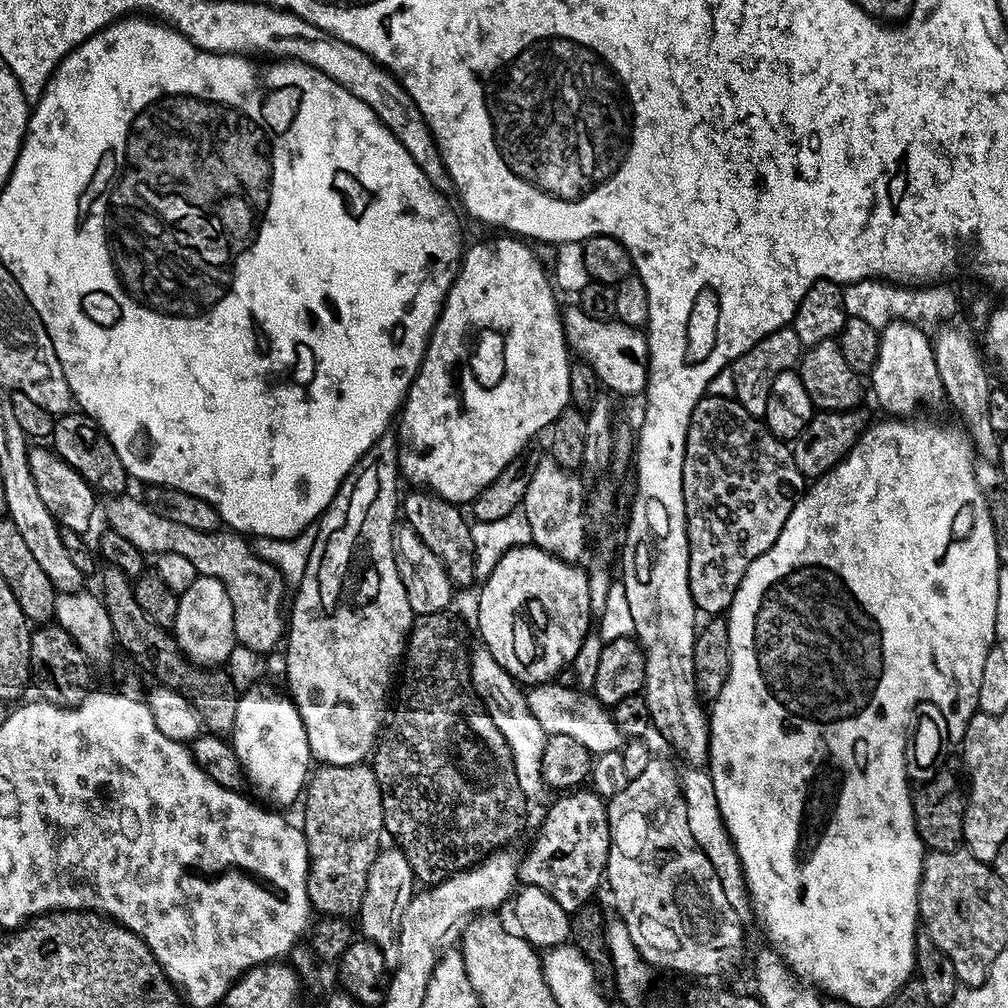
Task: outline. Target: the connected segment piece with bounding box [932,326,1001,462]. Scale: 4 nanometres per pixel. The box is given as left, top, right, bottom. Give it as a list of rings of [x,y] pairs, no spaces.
[[[952,326],[941,327],[944,329],[932,340],[932,353],[934,362],[938,362],[938,374],[942,378],[944,396],[952,403],[953,410],[960,415],[959,423],[966,429],[966,435],[972,442],[975,455],[979,459],[981,456],[984,460],[995,462],[1000,453],[1001,437],[990,427],[990,394],[994,384],[993,381],[988,381],[988,372],[984,369],[985,357],[977,341],[975,344],[960,328],[948,327]]]

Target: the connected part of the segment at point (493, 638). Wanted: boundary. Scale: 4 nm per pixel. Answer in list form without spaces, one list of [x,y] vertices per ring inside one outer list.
[[[527,546],[510,549],[493,568],[493,572],[483,581],[484,589],[480,592],[480,609],[476,612],[476,620],[480,623],[480,636],[483,647],[490,650],[490,654],[499,662],[505,670],[517,682],[523,682],[528,686],[535,686],[551,681],[560,671],[571,665],[572,659],[578,654],[585,636],[589,635],[588,623],[594,619],[594,613],[590,606],[590,586],[588,585],[588,572],[583,567],[575,564],[568,564],[565,560],[558,559],[554,554],[535,546]]]

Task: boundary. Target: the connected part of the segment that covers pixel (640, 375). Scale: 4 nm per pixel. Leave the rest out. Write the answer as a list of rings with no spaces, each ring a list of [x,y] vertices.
[[[579,306],[565,307],[562,312],[564,337],[579,359],[586,361],[598,374],[601,385],[609,393],[632,396],[648,386],[648,337],[641,329],[626,326],[618,319],[591,320]]]

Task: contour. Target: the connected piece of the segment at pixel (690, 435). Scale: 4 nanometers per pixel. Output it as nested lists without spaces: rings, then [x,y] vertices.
[[[706,394],[700,399],[698,406],[694,406],[692,417],[690,418],[690,426],[686,434],[684,501],[686,502],[686,518],[688,519],[688,585],[690,586],[692,600],[696,603],[696,607],[701,613],[724,614],[732,607],[732,599],[736,591],[740,589],[740,583],[746,574],[746,570],[762,553],[770,550],[770,546],[778,538],[782,526],[786,526],[786,518],[790,518],[792,508],[796,505],[797,500],[800,499],[805,484],[806,478],[798,470],[796,460],[792,457],[792,448],[785,441],[778,439],[768,429],[768,425],[764,423],[763,419],[752,416],[737,400]]]

